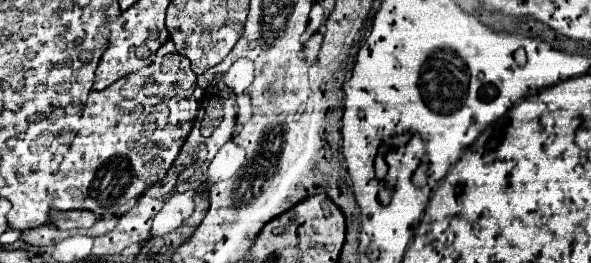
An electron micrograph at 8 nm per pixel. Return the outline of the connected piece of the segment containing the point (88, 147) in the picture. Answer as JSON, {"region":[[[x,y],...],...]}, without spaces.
{"region":[[[167,40],[167,44],[159,48],[157,58],[149,68],[129,74],[101,92],[91,92],[85,100],[87,104],[83,104],[85,106],[79,122],[73,126],[63,160],[59,160],[59,168],[55,170],[47,188],[49,208],[61,211],[89,210],[99,216],[115,216],[123,204],[141,196],[149,186],[159,182],[171,168],[193,128],[199,106],[193,96],[195,80],[197,76],[193,74],[189,60],[177,54],[173,42]]]}

